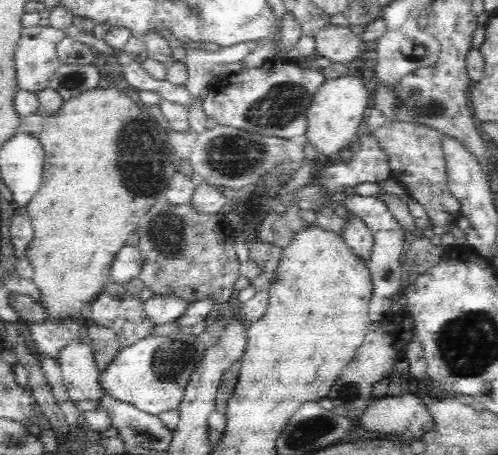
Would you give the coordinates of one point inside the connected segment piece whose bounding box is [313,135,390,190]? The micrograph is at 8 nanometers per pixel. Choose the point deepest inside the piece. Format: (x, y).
(369, 164)

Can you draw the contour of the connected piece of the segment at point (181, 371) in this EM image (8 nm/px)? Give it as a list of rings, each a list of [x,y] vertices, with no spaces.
[[[186,332],[186,334],[178,334],[178,336],[151,336],[150,338],[144,338],[137,344],[132,344],[130,347],[119,348],[116,356],[100,370],[101,394],[110,396],[112,400],[132,404],[141,412],[154,416],[159,416],[168,410],[175,410],[182,401],[189,376],[194,372],[196,364],[202,358],[206,345],[207,340],[204,337]]]

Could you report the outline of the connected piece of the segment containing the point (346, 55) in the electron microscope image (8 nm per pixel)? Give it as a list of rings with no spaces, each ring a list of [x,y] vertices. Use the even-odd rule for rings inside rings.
[[[329,23],[314,36],[314,55],[328,58],[333,63],[354,67],[354,61],[362,55],[364,50],[356,36],[357,31],[350,26],[344,27]]]

